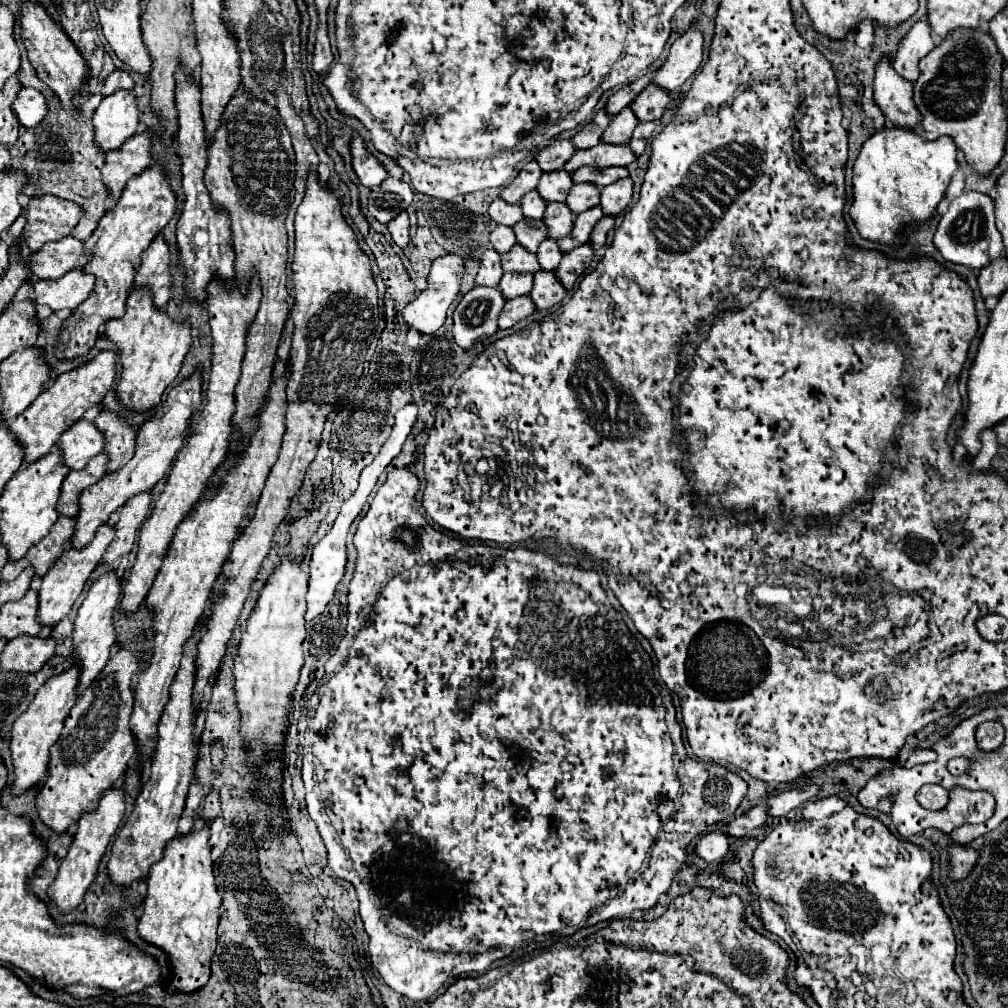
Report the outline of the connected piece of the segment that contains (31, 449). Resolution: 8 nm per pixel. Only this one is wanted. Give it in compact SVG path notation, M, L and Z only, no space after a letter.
M99 351L95 359L87 361L71 369L69 373L59 375L49 389L45 389L23 413L19 413L13 421L7 421L11 433L23 443L25 447L25 463L33 463L45 453L49 453L55 443L59 441L61 433L69 429L77 419L83 417L87 409L101 403L107 391L113 387L117 375L117 353L115 351Z

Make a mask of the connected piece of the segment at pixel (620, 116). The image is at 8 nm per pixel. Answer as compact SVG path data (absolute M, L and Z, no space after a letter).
M625 107L621 113L617 113L609 125L609 129L603 133L605 143L629 143L629 137L633 135L633 129L639 125L637 117L633 117L633 109Z

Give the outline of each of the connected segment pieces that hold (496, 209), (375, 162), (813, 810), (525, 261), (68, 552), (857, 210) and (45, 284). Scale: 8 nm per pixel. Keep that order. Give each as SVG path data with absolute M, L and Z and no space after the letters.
M497 197L491 207L489 207L489 217L499 223L499 225L515 225L519 223L521 217L521 205L509 205L507 201L501 201L501 197Z
M353 137L351 153L353 153L353 169L363 185L377 189L381 185L381 181L385 181L389 177L385 165L375 155L369 153L363 137Z
M831 795L831 797L825 797L825 799L809 803L803 809L803 817L805 819L823 819L823 817L829 817L833 813L839 813L845 807L847 807L847 803L843 799L839 799L837 795Z
M515 245L509 253L501 255L503 271L517 271L517 273L537 273L537 255L529 253L525 247Z
M105 523L105 525L101 525L97 529L95 539L89 545L85 545L81 549L65 547L65 551L55 561L55 565L51 565L49 573L45 573L47 577L43 579L41 589L39 589L39 613L37 613L37 617L39 617L39 621L43 625L51 625L53 627L53 625L57 625L71 611L73 603L77 601L77 597L81 595L81 591L85 587L85 581L89 579L91 571L99 565L105 549L113 541L113 537L115 537L115 527L109 525L109 523Z
M883 127L863 143L853 165L853 207L849 215L865 239L899 245L899 229L909 221L923 223L933 215L955 171L957 147L953 139L925 141L913 129Z
M81 269L65 273L55 281L35 281L35 303L49 305L53 311L77 309L89 297L93 285L93 275L81 273Z

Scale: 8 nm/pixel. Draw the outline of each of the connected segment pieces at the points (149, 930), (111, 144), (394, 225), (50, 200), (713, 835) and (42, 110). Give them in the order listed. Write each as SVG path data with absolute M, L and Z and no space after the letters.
M207 821L187 835L177 835L169 841L165 857L151 867L147 885L145 905L137 927L139 935L169 955L169 963L175 973L167 987L169 991L197 991L211 975L209 965L217 947L217 909L221 907L221 895L217 893L213 875Z
M119 89L107 95L93 113L93 127L97 145L105 151L117 149L141 127L137 97L129 89Z
M403 211L403 213L399 213L393 221L389 221L389 231L391 231L391 239L393 239L393 243L395 245L399 245L401 249L405 249L407 245L409 245L409 229L411 229L411 225L409 225L409 213L407 211Z
M41 195L29 201L29 217L25 223L25 243L35 253L49 241L59 241L75 229L85 211L67 199Z
M709 831L701 837L701 841L697 843L695 851L699 857L703 857L705 861L719 861L727 855L731 845L731 837L723 831Z
M25 87L17 95L13 103L13 111L19 117L23 127L37 127L47 115L47 103L37 89Z

